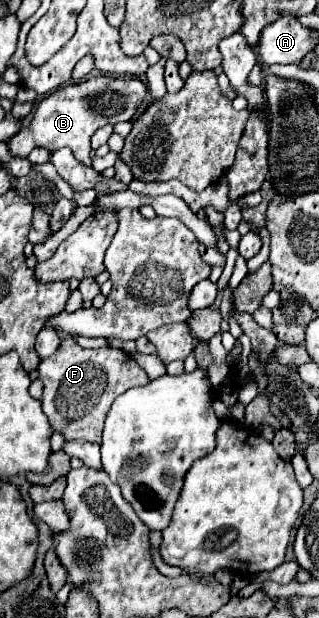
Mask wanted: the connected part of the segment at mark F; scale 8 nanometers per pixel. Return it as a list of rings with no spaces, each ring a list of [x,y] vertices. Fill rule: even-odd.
[[[65,336],[57,352],[51,358],[41,360],[37,372],[43,382],[43,412],[53,430],[61,432],[65,440],[87,440],[97,444],[101,442],[103,422],[113,400],[129,388],[145,386],[149,382],[147,374],[125,350],[87,350],[81,348],[73,336]]]

